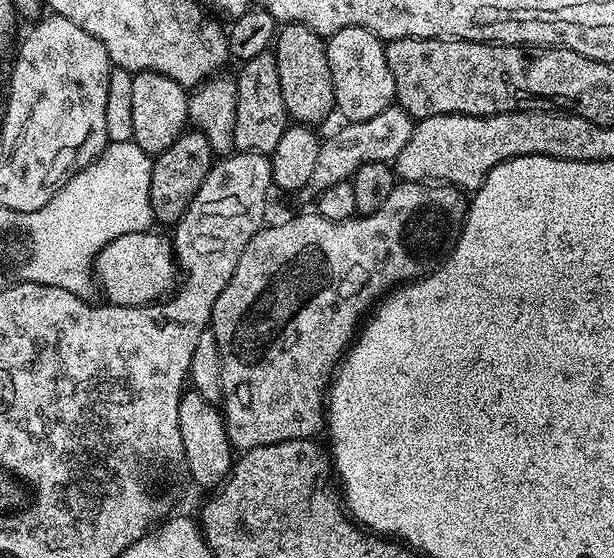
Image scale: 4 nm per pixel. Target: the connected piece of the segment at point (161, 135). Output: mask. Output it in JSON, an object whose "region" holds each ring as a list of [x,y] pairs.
{"region":[[[137,72],[128,88],[128,120],[132,123],[130,139],[150,157],[165,152],[189,127],[189,93],[174,78],[157,72]]]}

